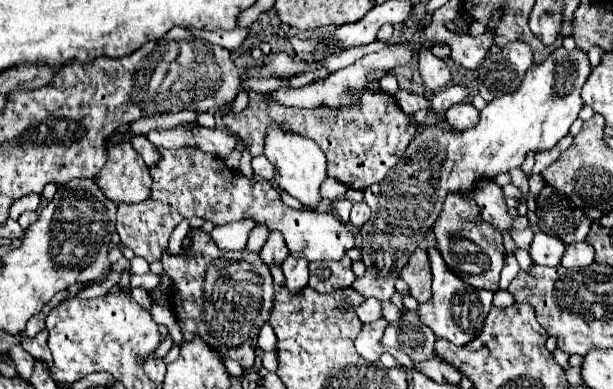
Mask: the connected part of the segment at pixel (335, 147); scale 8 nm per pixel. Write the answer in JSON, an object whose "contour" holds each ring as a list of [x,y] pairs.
{"contour":[[[255,91],[249,93],[249,107],[241,113],[231,113],[223,117],[225,127],[237,135],[247,147],[253,157],[263,153],[263,135],[269,121],[283,123],[291,131],[313,139],[323,153],[327,155],[327,173],[329,177],[335,177],[347,187],[353,189],[367,189],[369,185],[381,181],[387,171],[403,157],[403,151],[411,143],[417,129],[425,123],[427,111],[421,109],[413,115],[415,123],[409,123],[405,113],[399,109],[393,97],[371,91],[363,91],[361,105],[353,107],[353,111],[343,109],[329,109],[329,107],[317,107],[317,109],[287,109],[279,107],[279,103],[273,103],[267,99],[267,95],[259,95]]]}

